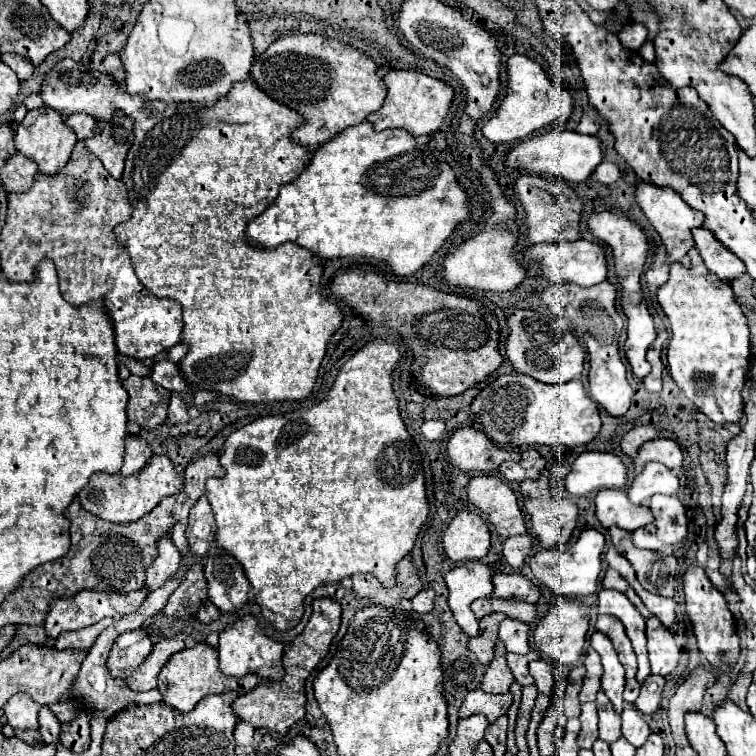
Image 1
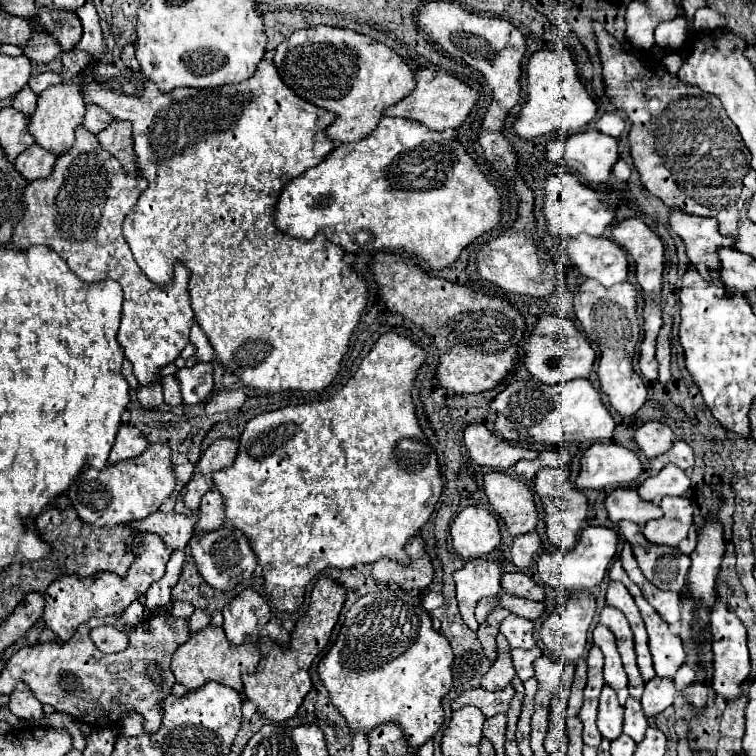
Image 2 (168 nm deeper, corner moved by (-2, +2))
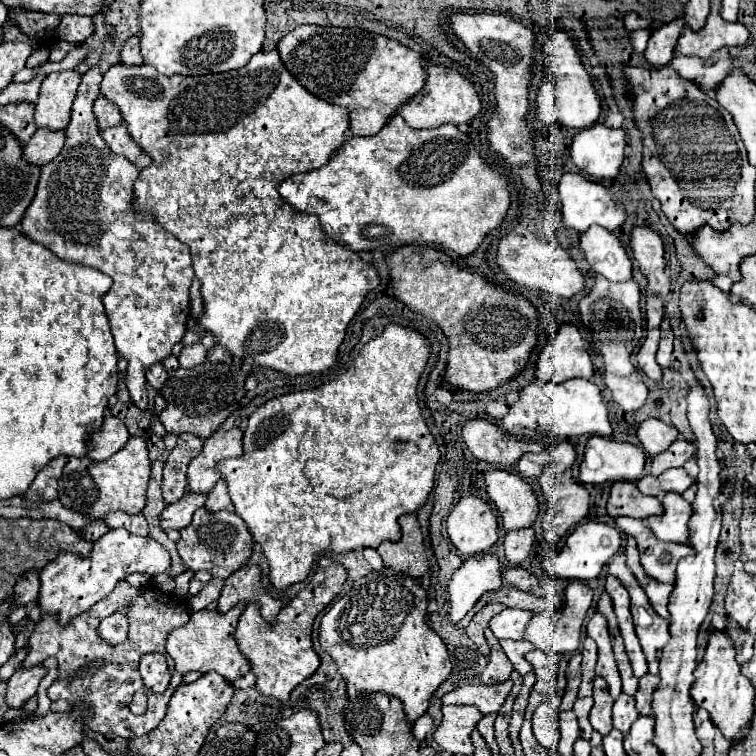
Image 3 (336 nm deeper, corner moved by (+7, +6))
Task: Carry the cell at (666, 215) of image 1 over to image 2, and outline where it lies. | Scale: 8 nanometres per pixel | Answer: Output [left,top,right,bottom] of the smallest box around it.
[670,210,736,276]

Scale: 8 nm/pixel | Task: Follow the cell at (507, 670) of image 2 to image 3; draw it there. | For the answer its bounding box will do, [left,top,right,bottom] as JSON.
[481,628,513,684]

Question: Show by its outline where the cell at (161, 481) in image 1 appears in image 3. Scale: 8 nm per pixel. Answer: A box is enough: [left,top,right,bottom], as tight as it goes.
[59,436,151,520]

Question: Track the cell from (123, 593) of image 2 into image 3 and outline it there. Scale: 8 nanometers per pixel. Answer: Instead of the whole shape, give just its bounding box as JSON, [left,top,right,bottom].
[39,528,169,626]

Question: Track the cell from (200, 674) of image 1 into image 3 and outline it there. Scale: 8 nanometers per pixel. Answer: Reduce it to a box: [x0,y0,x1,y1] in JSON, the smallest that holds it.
[167,604,249,682]

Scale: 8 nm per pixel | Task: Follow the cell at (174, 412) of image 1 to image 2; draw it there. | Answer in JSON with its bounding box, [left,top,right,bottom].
[162,376,182,406]

